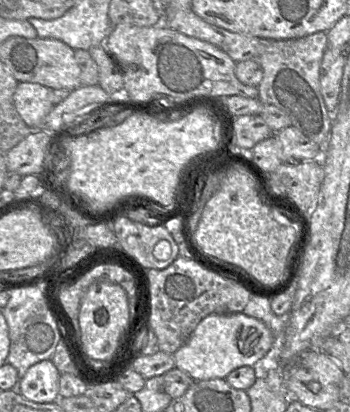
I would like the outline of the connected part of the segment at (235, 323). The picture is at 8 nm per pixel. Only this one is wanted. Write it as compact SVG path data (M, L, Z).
M241 313L210 314L203 318L188 340L173 354L175 367L186 372L194 381L215 378L225 379L227 375L242 366L254 366L267 356L273 345L271 330L260 320Z

